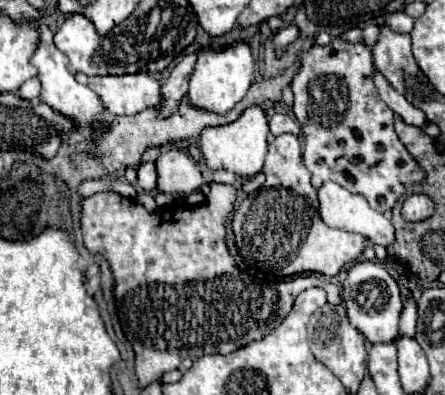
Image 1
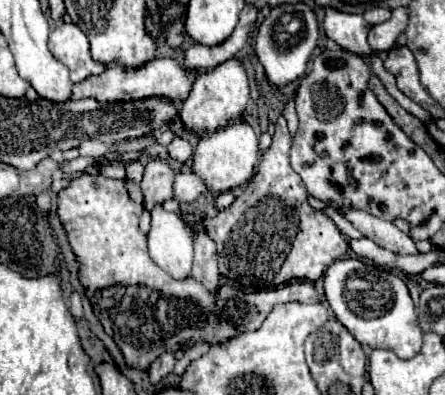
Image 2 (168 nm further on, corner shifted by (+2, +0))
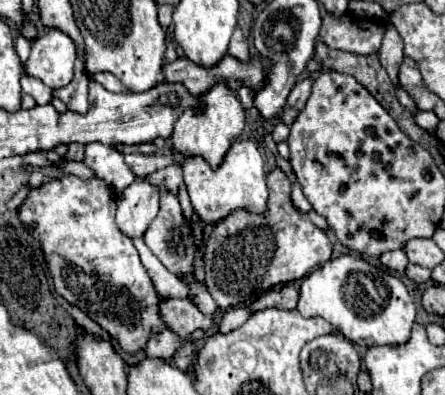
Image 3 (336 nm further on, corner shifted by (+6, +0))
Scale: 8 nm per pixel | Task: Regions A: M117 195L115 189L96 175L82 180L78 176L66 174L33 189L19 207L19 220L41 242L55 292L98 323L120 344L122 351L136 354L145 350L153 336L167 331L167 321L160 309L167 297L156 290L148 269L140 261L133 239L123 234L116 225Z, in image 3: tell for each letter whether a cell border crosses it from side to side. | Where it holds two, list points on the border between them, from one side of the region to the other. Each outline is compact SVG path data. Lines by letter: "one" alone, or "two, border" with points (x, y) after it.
A: one

